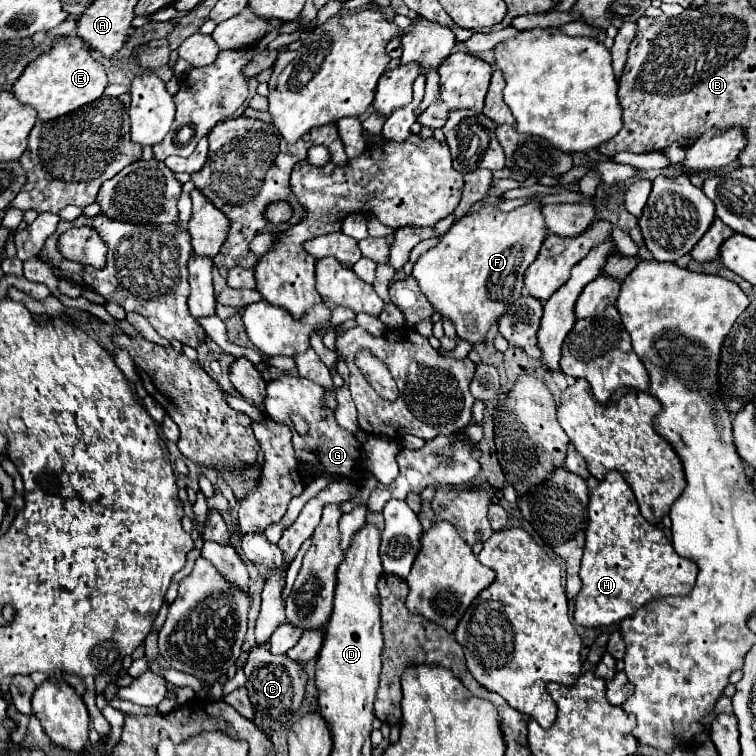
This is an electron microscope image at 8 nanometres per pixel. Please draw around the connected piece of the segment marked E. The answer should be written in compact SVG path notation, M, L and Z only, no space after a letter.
M76 36L70 40L58 38L50 52L42 54L38 60L28 64L22 76L16 80L12 92L20 104L32 106L42 122L50 122L60 116L66 116L68 112L74 112L84 104L98 100L106 86L108 80L102 64L98 64L90 56L84 42Z

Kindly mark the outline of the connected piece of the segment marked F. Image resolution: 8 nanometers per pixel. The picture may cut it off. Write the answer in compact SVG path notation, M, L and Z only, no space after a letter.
M498 180L490 186L488 202L482 210L452 224L442 240L418 258L412 276L442 318L450 318L458 336L472 346L482 344L490 326L520 298L522 278L530 262L538 256L542 240L548 236L540 204L530 202L514 212L498 212L496 202L502 192L518 188L516 180Z

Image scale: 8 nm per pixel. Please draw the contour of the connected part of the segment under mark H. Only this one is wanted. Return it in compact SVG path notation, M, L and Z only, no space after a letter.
M610 472L592 492L588 504L588 528L586 528L586 546L584 558L580 566L582 590L576 596L574 620L580 626L598 628L618 624L628 616L634 616L640 608L644 608L652 600L660 600L664 596L688 596L696 582L696 564L676 554L670 540L664 536L660 528L642 518L642 512L636 504L634 492L620 472Z

